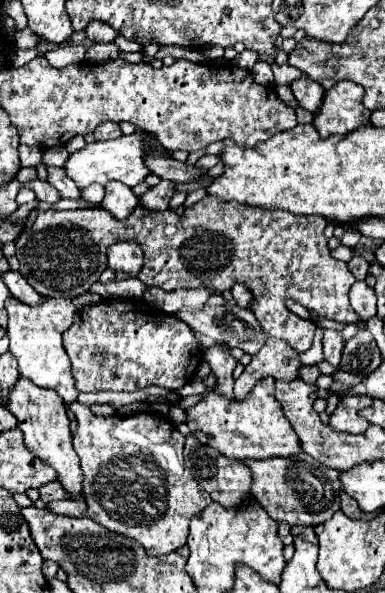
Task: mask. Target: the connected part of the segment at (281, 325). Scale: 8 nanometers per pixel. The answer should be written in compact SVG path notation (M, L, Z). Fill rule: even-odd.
M204 197L202 201L198 201L196 205L192 205L190 209L186 209L182 215L176 215L174 211L166 209L166 211L148 211L144 207L136 207L132 211L132 215L126 219L126 221L118 221L118 219L112 219L112 215L108 215L108 211L104 211L102 207L96 207L96 209L74 209L74 211L56 211L56 209L48 209L48 211L42 211L38 213L34 225L22 235L18 237L16 241L16 257L20 261L20 273L24 275L24 279L44 297L66 297L66 299L74 299L82 293L86 293L90 289L92 283L98 281L100 273L106 269L106 249L110 245L114 245L116 241L136 241L141 246L144 253L144 265L138 274L138 279L148 285L148 287L160 287L164 291L176 291L176 289L198 289L198 287L206 287L206 289L214 289L218 293L224 293L228 291L232 285L236 283L244 283L252 297L254 297L254 303L252 303L252 311L256 315L256 319L260 321L262 329L272 335L272 337L278 337L278 339L284 339L288 341L288 345L292 345L292 349L296 349L298 353L304 353L306 349L310 349L312 345L312 323L310 321L304 321L300 319L298 315L294 315L288 307L286 307L286 301L292 299L300 305L304 305L306 309L312 307L312 311L320 311L320 317L326 317L326 319L334 319L334 321L342 321L342 323L354 323L358 321L358 315L352 311L350 303L348 303L348 291L352 287L352 283L356 281L354 275L350 273L348 265L344 261L338 261L330 255L330 249L328 249L328 239L324 237L324 227L326 227L326 219L320 219L318 215L292 215L288 211L266 211L266 209L260 209L260 207L250 207L250 205L244 205L244 203L238 203L238 201L220 201L220 199L214 199L214 197Z

